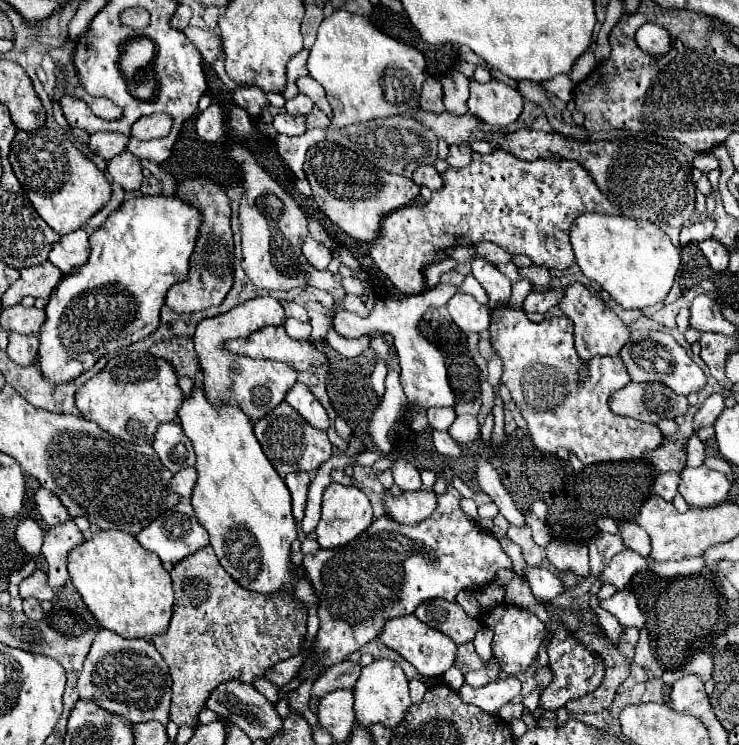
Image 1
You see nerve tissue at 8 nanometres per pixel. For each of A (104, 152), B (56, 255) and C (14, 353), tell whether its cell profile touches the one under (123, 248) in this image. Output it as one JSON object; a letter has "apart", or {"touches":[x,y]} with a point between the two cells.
{"A":"apart","B":{"touches":[88,256]},"C":{"touches":[37,350]}}

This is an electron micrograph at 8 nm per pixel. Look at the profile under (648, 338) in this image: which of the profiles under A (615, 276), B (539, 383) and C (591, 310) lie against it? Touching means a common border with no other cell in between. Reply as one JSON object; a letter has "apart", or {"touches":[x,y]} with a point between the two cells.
{"A":"apart","B":{"touches":[624,367]},"C":{"touches":[625,343]}}

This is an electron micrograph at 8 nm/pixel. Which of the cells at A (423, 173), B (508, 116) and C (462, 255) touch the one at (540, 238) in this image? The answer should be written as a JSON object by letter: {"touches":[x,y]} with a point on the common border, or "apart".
{"A":{"touches":[442,183]},"B":"apart","C":{"touches":[463,246]}}

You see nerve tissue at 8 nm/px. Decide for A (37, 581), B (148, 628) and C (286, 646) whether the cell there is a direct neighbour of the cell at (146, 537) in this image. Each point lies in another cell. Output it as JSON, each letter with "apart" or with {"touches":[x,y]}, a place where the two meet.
{"A":"apart","B":{"touches":[148,550]},"C":{"touches":[191,554]}}

